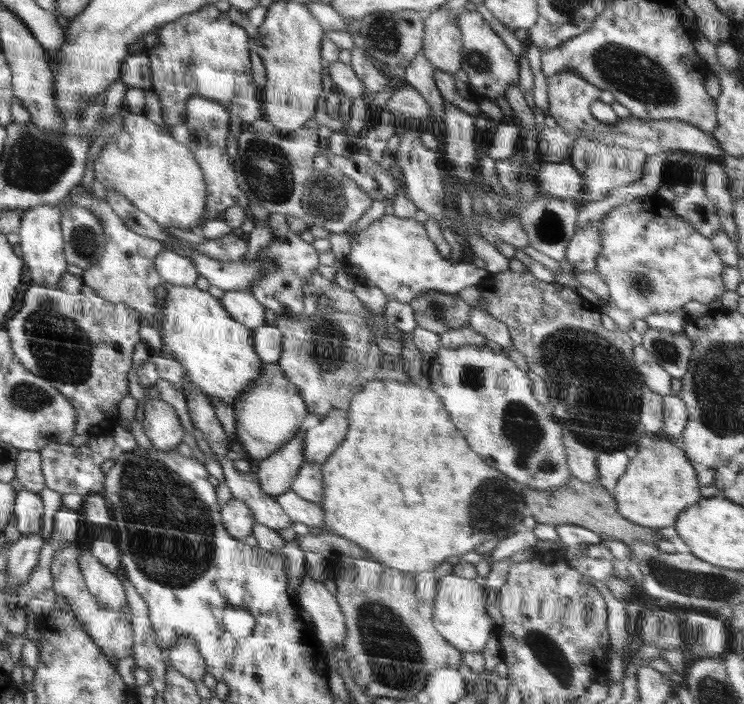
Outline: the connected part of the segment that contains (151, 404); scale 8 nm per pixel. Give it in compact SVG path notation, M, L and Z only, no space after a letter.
M158 398L146 401L143 430L152 445L162 451L174 450L184 440L176 409Z

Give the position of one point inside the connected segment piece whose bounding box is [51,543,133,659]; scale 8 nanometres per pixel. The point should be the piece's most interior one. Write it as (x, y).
(111, 631)

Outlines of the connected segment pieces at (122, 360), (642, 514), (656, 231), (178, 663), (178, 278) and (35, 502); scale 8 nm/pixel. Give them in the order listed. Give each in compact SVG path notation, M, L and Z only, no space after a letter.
M35 283L28 287L23 298L20 310L7 320L4 328L14 355L27 370L50 382L72 403L77 412L76 435L89 436L90 439L110 436L120 424L118 404L129 394L128 373L133 369L135 347L141 343L138 313L123 303L104 300L85 285L78 294L70 294L60 288Z
M657 437L644 441L638 454L630 460L628 470L611 490L618 512L626 520L651 529L673 526L684 508L696 504L701 498L700 483L690 466L686 454L676 441Z
M646 196L645 198L636 198L630 204L621 204L605 215L604 222L601 226L601 251L596 261L597 273L603 278L604 282L608 285L610 290L609 299L611 305L626 312L632 320L646 320L646 316L650 314L674 314L682 310L683 306L690 301L698 301L699 303L709 304L715 301L719 296L722 296L727 291L722 280L722 273L725 269L725 262L720 260L718 253L715 251L711 240L707 236L702 236L689 222L676 216L674 212L669 208L668 214L664 212L666 207L662 206L662 214L656 214L652 212L650 208L656 208L652 204L652 197Z
M181 636L170 648L171 666L191 681L202 680L206 674L203 656L198 652L196 641L189 636Z
M163 249L155 256L155 269L165 282L178 286L195 286L199 272L189 256Z
M22 488L13 506L13 522L22 535L37 533L42 528L43 505L39 493Z

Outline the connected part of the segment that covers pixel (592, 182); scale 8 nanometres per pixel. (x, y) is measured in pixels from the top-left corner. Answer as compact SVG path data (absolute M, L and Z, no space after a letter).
M586 137L576 139L570 150L569 162L583 176L583 189L572 199L572 202L578 207L587 202L602 200L613 188L636 182L644 174L646 159L647 154L640 149L607 145L600 140L593 141Z

